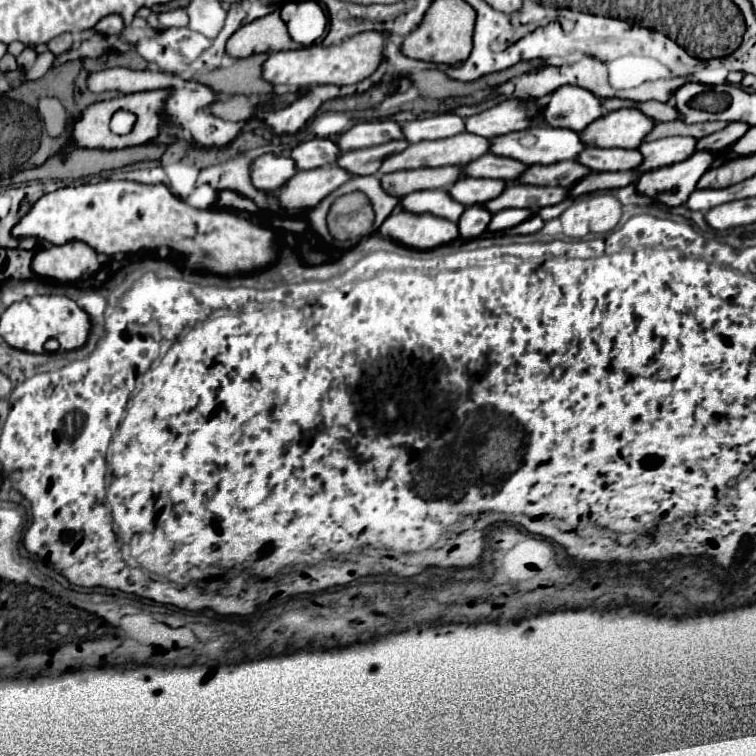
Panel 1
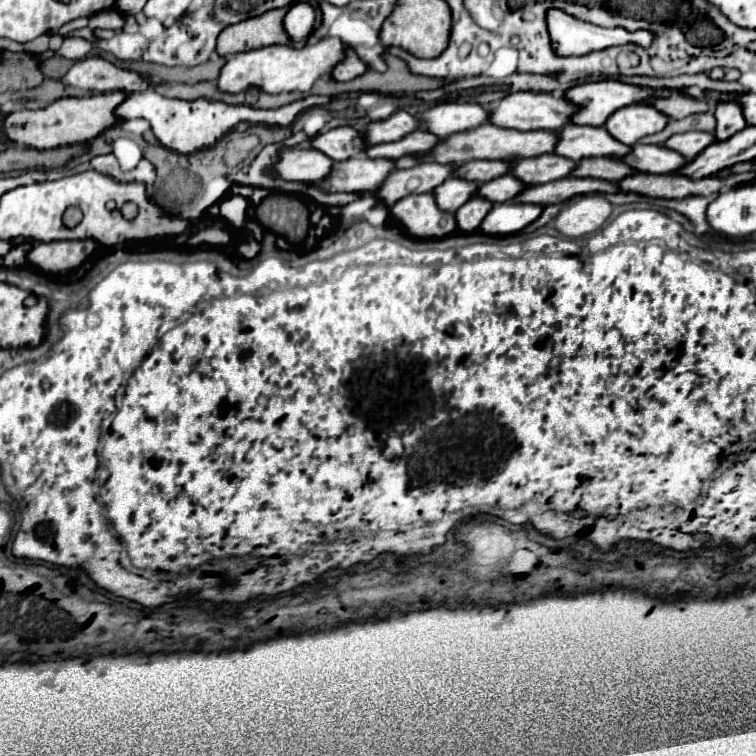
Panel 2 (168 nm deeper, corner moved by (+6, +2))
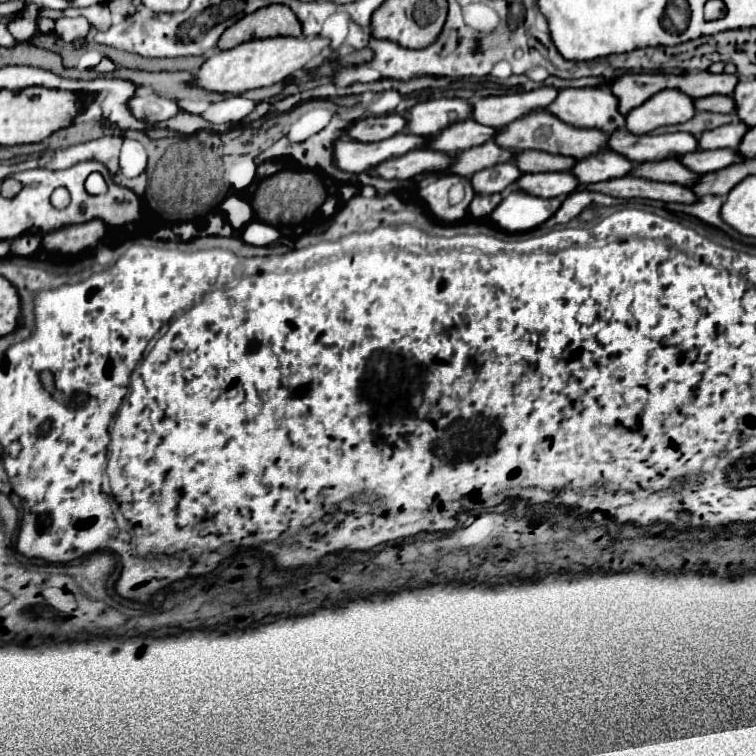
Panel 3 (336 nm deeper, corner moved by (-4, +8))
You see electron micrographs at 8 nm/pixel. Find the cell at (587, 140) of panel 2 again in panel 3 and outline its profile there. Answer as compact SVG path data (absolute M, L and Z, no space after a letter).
M623 128L609 134L607 148L611 148L613 152L619 152L621 156L627 156L627 160L631 160L631 162L665 160L665 158L675 158L681 154L699 150L697 138L687 132L637 136Z

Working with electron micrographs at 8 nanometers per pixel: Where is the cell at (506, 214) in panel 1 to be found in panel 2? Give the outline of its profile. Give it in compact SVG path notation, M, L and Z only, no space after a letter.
M523 202L495 204L493 210L481 222L481 230L489 236L509 236L535 222L543 212L543 206L529 206Z

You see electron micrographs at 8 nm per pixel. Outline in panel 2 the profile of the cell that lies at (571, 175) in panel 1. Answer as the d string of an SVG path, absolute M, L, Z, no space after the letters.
M585 158L579 162L577 170L573 172L575 176L589 176L589 178L601 178L601 180L611 180L619 182L621 178L633 176L637 170L633 170L629 164L613 158Z

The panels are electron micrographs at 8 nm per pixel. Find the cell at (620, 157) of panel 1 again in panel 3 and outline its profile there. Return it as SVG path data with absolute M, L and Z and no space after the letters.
M695 150L683 156L677 156L677 160L689 168L695 174L707 174L707 172L717 172L725 166L741 162L735 150Z

